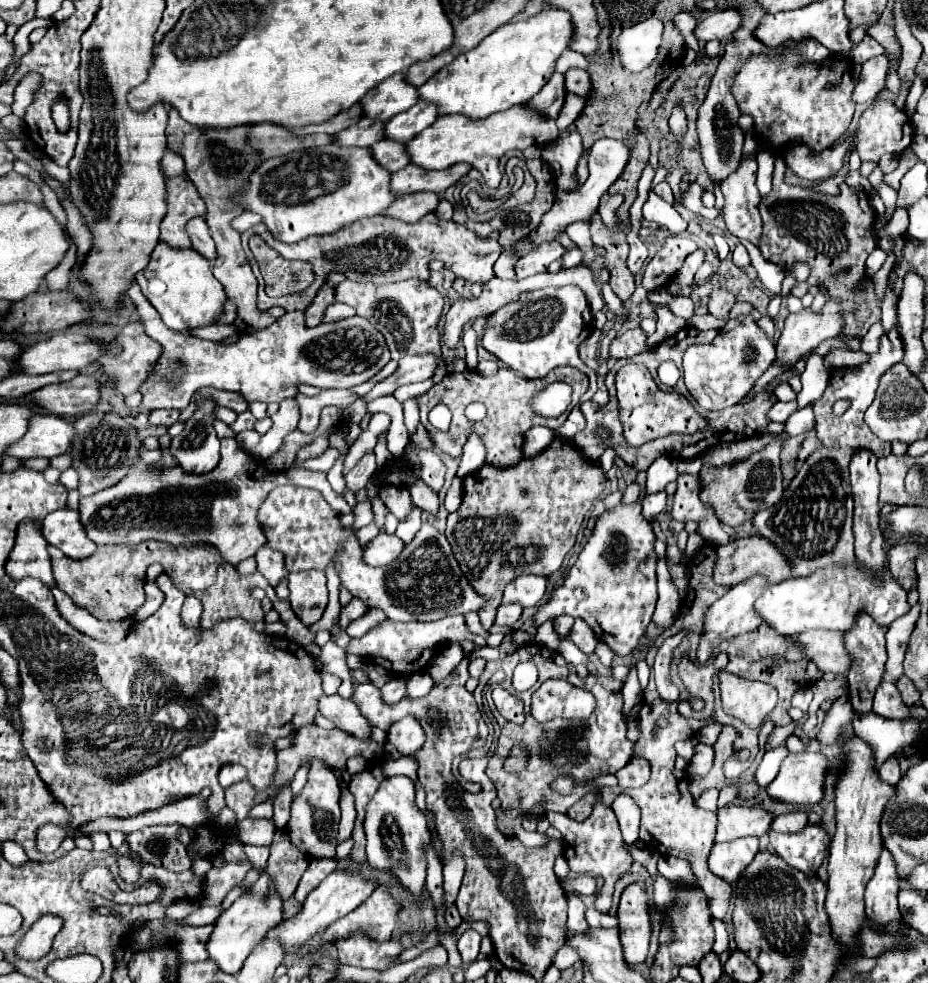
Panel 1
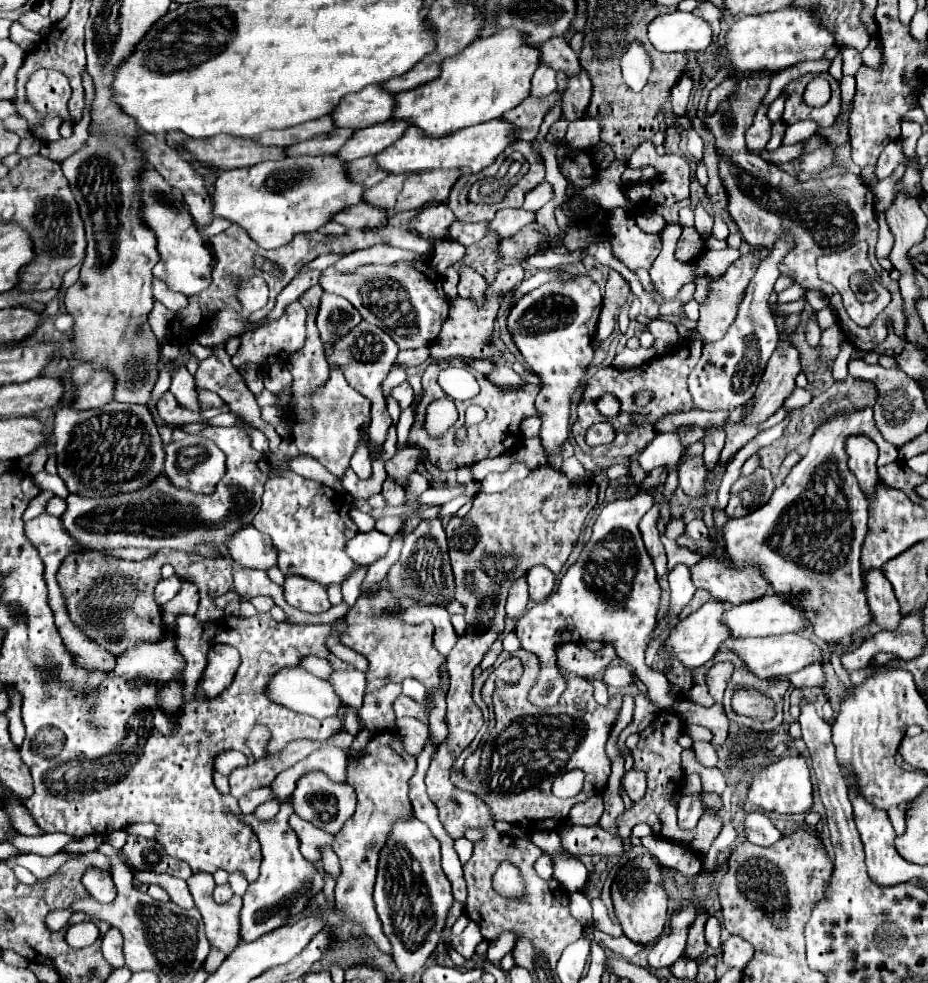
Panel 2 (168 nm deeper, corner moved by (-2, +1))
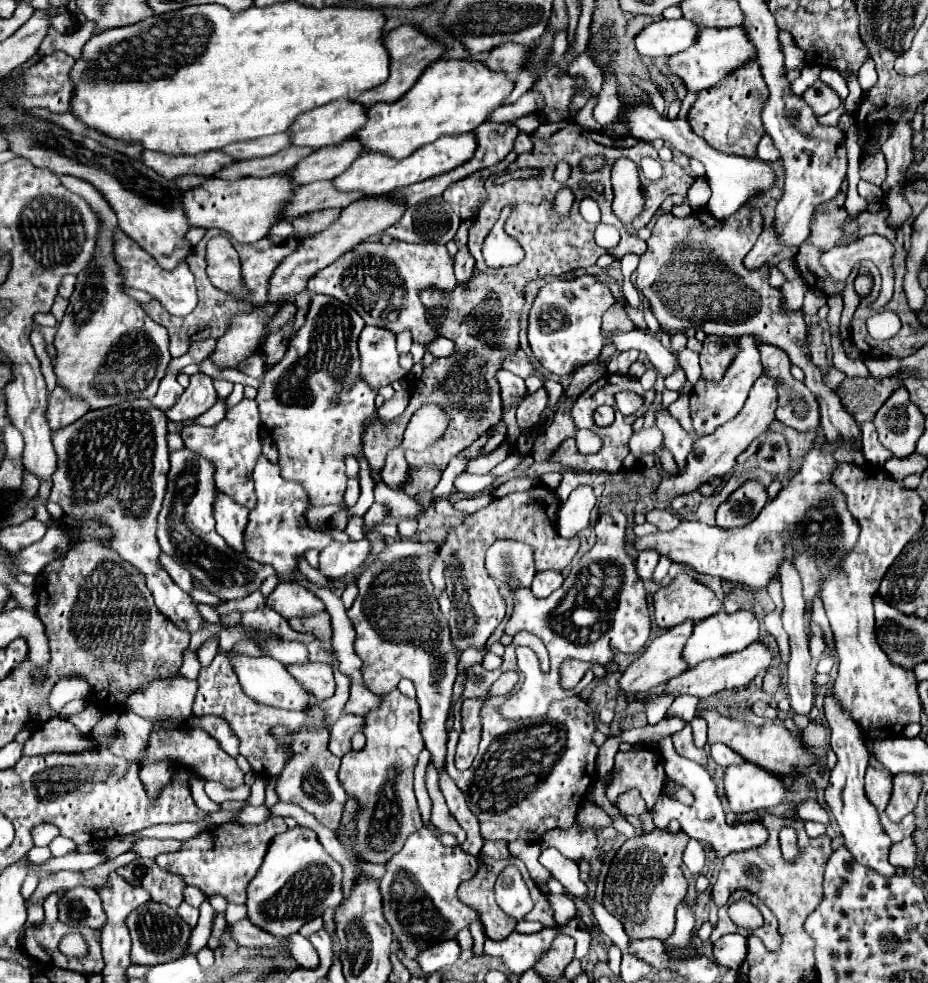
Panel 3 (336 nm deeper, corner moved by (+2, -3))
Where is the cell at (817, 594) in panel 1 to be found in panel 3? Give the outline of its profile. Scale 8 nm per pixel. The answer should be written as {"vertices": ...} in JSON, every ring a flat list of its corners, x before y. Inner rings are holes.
{"vertices":[[740,609,740,611,734,611,734,613,720,611,712,617,696,623,696,627,692,631,692,637,688,639,688,643,684,647,684,659,686,659,686,663,690,663,690,667,694,667,696,663,700,663,704,659,712,659,712,657,734,653,734,651,742,651,750,643,758,641,758,637,760,637,758,617,752,611,748,611,748,609]]}

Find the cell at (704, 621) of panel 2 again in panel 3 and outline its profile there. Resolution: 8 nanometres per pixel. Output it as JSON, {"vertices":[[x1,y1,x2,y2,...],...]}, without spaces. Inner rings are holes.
{"vertices":[[688,619,668,631,664,631,662,635,658,635,656,639,652,639,644,651,636,657,636,661,632,665,628,665,628,669,622,673,622,679,620,679,620,687,626,689,626,691,634,691,634,693,646,693,654,687,660,687,664,683,668,683,670,679,682,675,686,669,688,669,688,663,684,661,682,657,682,651,684,651,684,645,688,641,688,637,692,635,694,631,694,621]]}

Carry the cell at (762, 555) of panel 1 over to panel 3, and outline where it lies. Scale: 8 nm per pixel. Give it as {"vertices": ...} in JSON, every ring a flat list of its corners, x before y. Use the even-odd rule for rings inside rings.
{"vertices":[[686,573,676,575,676,579,654,593,654,617,664,629,682,623,684,619,706,619,722,609,722,601,716,593,692,579]]}

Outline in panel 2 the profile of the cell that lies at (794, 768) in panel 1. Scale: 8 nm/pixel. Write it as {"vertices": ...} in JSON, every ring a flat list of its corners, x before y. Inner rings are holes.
{"vertices":[[784,755,776,763,766,765,754,775,748,789,748,801,768,813,806,813,812,805,812,783,804,757]]}

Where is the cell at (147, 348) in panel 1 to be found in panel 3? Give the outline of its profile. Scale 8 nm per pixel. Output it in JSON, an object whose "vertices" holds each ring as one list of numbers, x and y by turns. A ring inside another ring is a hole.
{"vertices":[[56,385,56,389,52,391,52,397,48,395,50,429,54,431,54,429,74,423,76,419,88,413,88,407,90,407,88,401,84,401,82,397,72,397,68,389,64,389,62,385]]}

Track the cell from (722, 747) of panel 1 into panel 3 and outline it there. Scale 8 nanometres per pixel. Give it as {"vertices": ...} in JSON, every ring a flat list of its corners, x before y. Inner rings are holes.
{"vertices":[[654,829,650,835,640,835,640,837,628,839,620,847,616,857,612,859,610,871,606,875,606,885,604,885,604,907,622,921,624,931,630,939,654,937,654,939,666,941,672,935,676,907,682,903,682,899,688,891,688,883,680,871,682,853,684,853,688,841,690,841,690,837,684,831,670,833,668,829]]}

